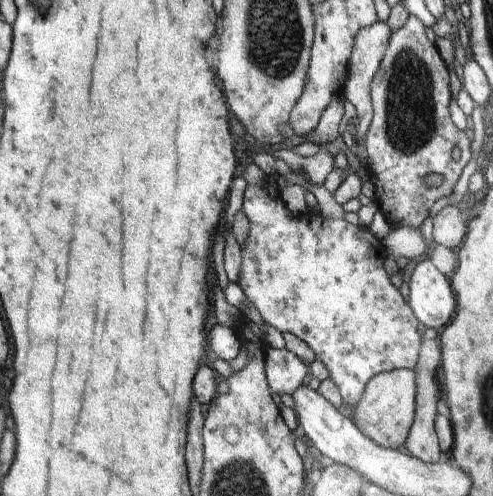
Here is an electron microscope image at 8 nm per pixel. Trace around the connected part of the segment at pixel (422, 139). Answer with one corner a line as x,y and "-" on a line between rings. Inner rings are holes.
410,15
404,26
391,34
389,46
372,80
370,95
373,118
365,137
368,153
366,176
375,186
375,200
379,211
395,227
420,227
434,203
444,196
453,194
464,167
471,159
472,151
468,136
458,131
449,114
452,100
449,71
437,47
428,40
425,27
416,16
-
454,148
460,148
458,160
454,160
452,156
-
431,173
443,179
440,187
428,186
425,179

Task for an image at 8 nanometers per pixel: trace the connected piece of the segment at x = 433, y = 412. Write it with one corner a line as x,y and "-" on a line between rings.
419,368
414,369
417,375
417,394
416,394
416,417
414,418
412,427
409,431
409,436
407,437
406,449
408,453
424,463
437,464
444,459
444,453
442,453
439,437
437,436
435,430
435,419
440,411
440,392
436,379
432,379
428,372
424,372

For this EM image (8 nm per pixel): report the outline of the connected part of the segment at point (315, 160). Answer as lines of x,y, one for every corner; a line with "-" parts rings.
319,145
320,151
310,157
302,157
290,150
276,150
272,153
274,159
282,159
291,169
303,170
310,177
311,184
324,186
328,174
335,168
334,155
329,153
324,145

